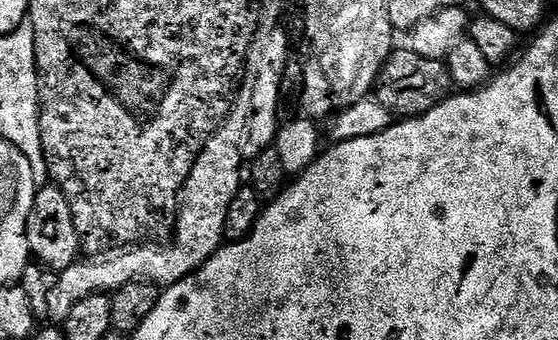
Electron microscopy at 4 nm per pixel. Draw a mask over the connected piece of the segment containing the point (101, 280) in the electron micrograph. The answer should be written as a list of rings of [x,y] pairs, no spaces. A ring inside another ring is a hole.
[[[233,111],[230,119],[211,136],[206,143],[190,177],[186,179],[184,189],[184,208],[176,216],[178,233],[174,236],[174,244],[167,248],[154,248],[146,244],[143,248],[130,248],[121,256],[115,250],[106,250],[101,254],[90,254],[79,258],[68,270],[58,273],[58,281],[52,295],[48,297],[49,319],[64,322],[76,306],[84,298],[95,294],[113,294],[130,282],[148,282],[159,286],[178,284],[193,272],[203,268],[223,247],[226,234],[226,215],[228,206],[232,206],[232,198],[242,187],[242,146],[246,138],[249,117]],[[242,180],[242,181],[241,181]]]

